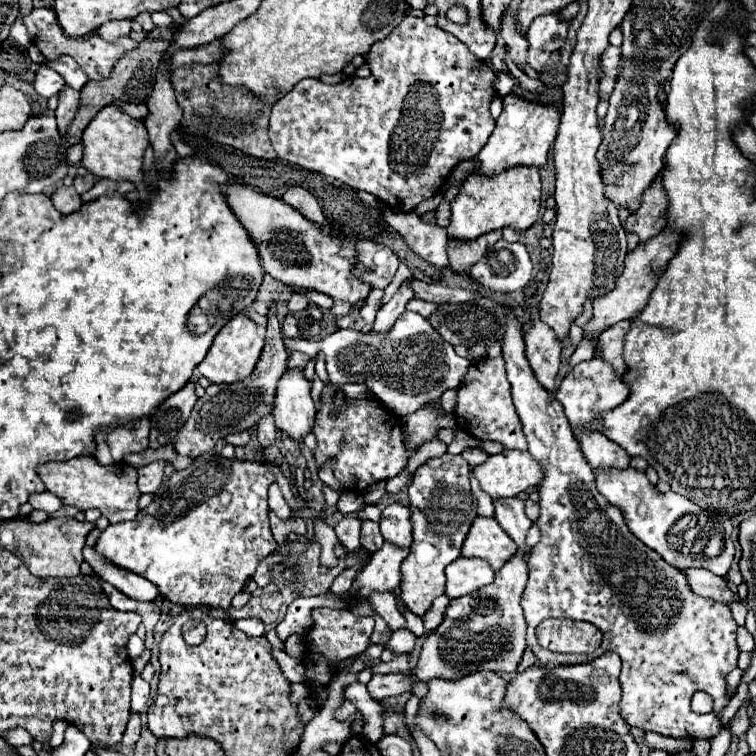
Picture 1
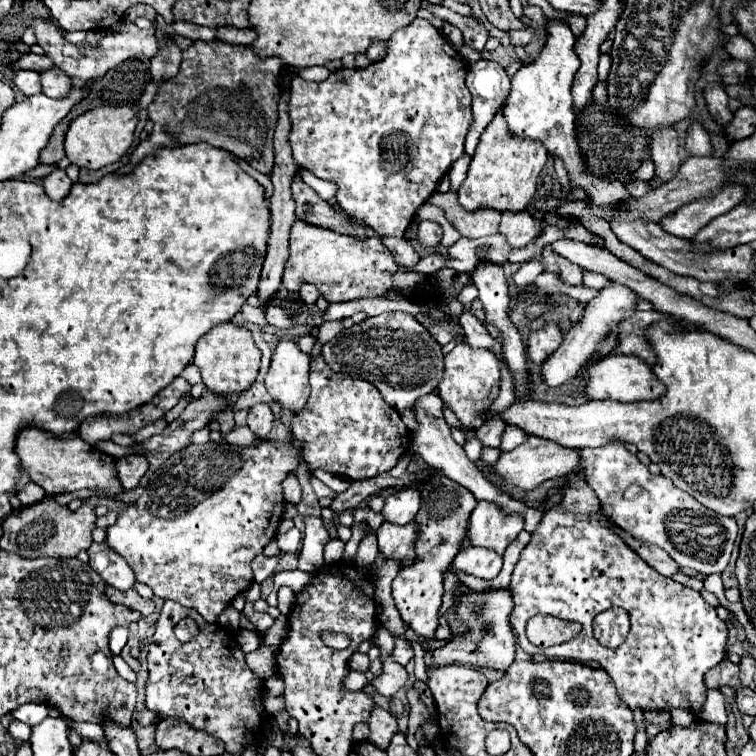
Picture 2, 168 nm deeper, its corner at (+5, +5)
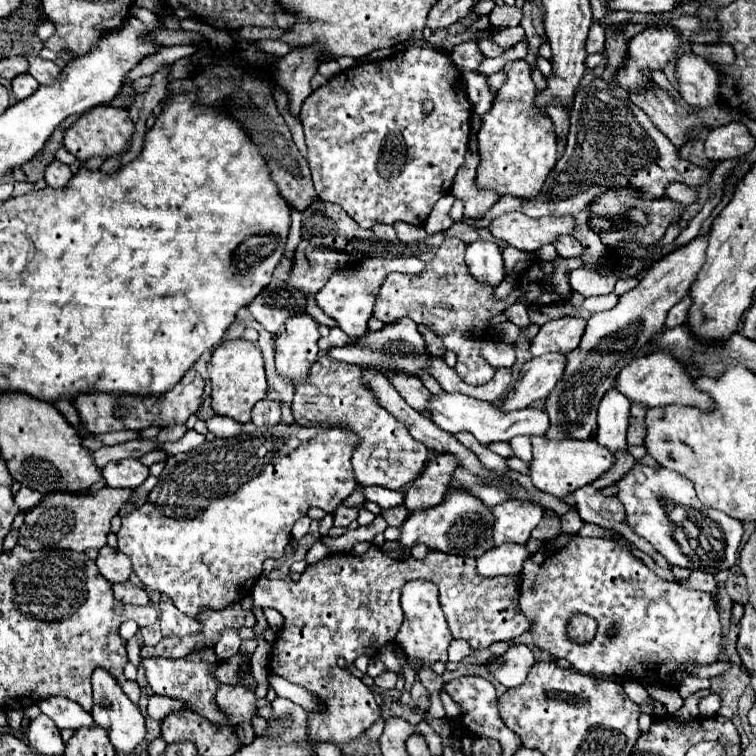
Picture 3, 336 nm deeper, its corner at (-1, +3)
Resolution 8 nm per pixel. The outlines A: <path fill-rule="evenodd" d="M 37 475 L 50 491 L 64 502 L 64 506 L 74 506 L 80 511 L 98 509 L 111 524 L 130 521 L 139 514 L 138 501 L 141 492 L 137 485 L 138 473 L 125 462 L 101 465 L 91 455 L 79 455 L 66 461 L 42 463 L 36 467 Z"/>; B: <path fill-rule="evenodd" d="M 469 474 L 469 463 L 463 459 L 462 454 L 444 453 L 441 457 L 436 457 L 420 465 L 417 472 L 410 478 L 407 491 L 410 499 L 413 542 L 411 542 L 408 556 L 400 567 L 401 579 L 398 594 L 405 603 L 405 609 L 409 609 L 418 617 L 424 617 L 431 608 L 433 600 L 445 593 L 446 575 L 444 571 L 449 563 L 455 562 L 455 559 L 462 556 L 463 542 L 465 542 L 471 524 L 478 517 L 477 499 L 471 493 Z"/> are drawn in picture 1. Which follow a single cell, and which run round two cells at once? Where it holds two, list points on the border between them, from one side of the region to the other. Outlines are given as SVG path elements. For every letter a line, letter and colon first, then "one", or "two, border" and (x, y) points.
A: one
B: one

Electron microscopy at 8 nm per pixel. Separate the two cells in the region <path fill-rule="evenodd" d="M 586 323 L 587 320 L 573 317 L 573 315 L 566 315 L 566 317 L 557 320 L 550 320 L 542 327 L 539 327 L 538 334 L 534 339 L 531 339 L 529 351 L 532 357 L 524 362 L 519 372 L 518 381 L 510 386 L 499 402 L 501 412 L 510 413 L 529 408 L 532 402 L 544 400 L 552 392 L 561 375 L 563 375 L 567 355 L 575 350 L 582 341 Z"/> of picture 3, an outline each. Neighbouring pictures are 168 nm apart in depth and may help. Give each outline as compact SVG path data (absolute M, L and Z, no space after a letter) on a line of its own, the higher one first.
M566 315L566 317L550 320L539 327L538 334L531 339L529 351L532 357L548 353L568 355L580 345L586 329L587 320Z
M548 353L525 361L518 381L499 402L500 411L515 412L529 408L532 402L544 400L563 375L566 359L565 354Z

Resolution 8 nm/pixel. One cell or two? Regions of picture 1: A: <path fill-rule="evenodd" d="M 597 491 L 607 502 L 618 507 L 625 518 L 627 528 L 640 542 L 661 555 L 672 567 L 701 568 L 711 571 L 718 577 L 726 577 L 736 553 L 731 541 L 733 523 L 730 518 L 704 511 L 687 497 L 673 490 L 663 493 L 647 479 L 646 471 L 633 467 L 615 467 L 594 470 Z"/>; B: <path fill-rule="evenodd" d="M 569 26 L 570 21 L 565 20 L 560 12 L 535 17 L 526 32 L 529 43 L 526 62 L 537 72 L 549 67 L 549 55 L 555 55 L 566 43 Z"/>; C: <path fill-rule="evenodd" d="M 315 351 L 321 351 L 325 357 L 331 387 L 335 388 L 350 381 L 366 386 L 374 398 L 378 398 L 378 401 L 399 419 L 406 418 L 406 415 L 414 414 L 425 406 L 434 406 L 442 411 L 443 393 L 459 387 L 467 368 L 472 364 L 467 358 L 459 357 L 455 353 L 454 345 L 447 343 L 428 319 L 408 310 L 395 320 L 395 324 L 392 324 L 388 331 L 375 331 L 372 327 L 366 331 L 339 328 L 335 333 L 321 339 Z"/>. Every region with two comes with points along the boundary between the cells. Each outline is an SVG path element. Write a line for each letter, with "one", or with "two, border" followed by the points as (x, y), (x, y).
A: one
B: one
C: one

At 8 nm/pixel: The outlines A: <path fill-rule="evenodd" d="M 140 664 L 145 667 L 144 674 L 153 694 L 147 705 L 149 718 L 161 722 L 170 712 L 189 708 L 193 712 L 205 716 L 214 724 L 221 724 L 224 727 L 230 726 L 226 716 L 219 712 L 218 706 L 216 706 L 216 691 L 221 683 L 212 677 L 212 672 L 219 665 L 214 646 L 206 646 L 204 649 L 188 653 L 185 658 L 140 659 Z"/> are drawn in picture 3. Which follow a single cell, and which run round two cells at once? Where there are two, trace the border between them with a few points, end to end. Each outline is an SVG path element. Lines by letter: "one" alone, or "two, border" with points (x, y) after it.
A: two, border (153, 696), (177, 698), (185, 707)

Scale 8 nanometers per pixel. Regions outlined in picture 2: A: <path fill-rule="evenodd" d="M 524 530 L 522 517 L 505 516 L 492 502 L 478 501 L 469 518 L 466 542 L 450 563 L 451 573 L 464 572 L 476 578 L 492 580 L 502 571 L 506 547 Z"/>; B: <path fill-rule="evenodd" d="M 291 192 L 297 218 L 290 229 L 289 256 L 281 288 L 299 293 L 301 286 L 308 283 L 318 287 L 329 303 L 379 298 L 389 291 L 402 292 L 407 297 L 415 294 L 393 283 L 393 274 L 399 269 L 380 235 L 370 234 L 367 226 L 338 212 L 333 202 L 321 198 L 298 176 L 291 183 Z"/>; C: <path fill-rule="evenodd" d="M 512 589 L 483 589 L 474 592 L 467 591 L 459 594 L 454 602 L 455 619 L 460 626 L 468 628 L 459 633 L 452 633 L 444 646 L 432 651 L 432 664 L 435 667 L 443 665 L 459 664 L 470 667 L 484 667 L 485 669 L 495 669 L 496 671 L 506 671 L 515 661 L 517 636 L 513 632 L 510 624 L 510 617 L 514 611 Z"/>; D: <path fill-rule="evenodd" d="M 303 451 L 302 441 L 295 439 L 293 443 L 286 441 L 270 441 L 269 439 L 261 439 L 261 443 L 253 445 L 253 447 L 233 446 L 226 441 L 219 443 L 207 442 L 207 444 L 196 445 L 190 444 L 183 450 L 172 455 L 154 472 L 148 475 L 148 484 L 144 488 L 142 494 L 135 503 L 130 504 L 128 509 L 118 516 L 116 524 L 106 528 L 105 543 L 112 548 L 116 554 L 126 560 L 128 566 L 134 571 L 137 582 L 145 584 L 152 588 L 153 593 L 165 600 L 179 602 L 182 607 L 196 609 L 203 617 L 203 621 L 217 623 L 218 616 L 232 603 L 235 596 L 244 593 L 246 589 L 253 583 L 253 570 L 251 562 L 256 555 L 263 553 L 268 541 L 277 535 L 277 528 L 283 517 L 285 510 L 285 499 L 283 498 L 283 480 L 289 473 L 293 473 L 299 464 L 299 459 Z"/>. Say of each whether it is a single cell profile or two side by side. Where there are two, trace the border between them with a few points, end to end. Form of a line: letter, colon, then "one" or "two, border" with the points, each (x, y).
A: two, border (467, 543), (493, 549), (502, 555)
B: two, border (297, 218), (300, 217), (310, 224), (359, 238), (365, 238), (370, 235)
C: one
D: one

